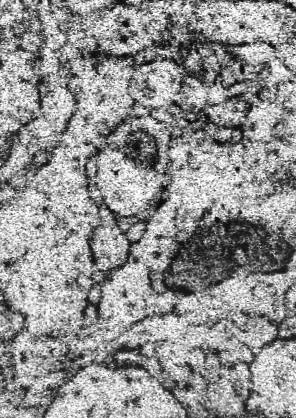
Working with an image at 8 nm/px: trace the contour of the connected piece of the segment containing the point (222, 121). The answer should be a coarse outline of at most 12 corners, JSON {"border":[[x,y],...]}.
{"border":[[236,101],[206,105],[202,113],[216,125],[240,127],[244,113],[236,111]]}

